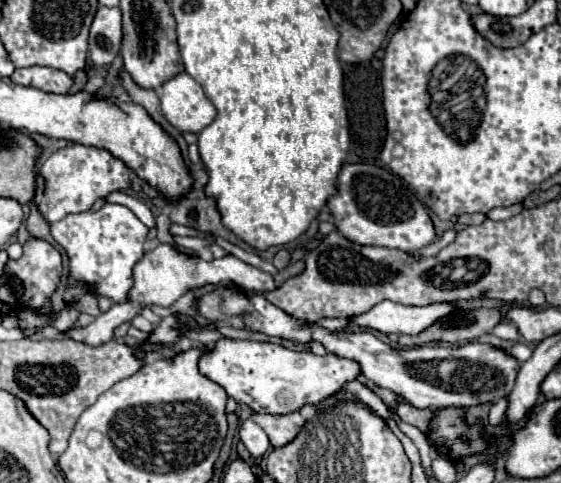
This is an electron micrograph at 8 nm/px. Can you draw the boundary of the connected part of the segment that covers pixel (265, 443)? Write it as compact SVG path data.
M252 419L242 421L238 431L240 431L240 441L244 443L244 447L248 449L248 453L252 457L262 457L266 451L270 451L268 435Z

